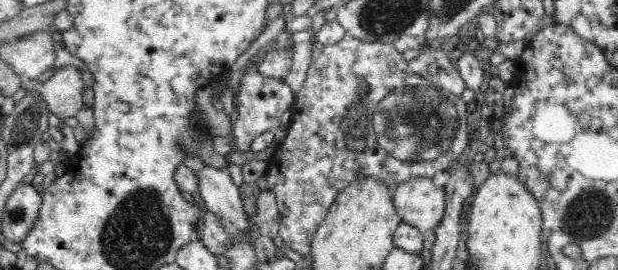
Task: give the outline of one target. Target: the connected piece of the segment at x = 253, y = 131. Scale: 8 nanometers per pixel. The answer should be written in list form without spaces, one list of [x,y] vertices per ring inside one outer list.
[[[259,57],[258,61],[255,61],[247,73],[242,74],[239,84],[239,90],[235,94],[235,102],[239,109],[239,117],[233,127],[233,138],[236,141],[236,147],[239,151],[251,150],[251,144],[259,136],[265,133],[265,131],[276,130],[280,127],[279,117],[289,111],[295,104],[295,93],[293,89],[287,85],[285,78],[277,78],[277,76],[265,76],[261,70],[259,70],[259,63],[263,61],[263,57]]]

